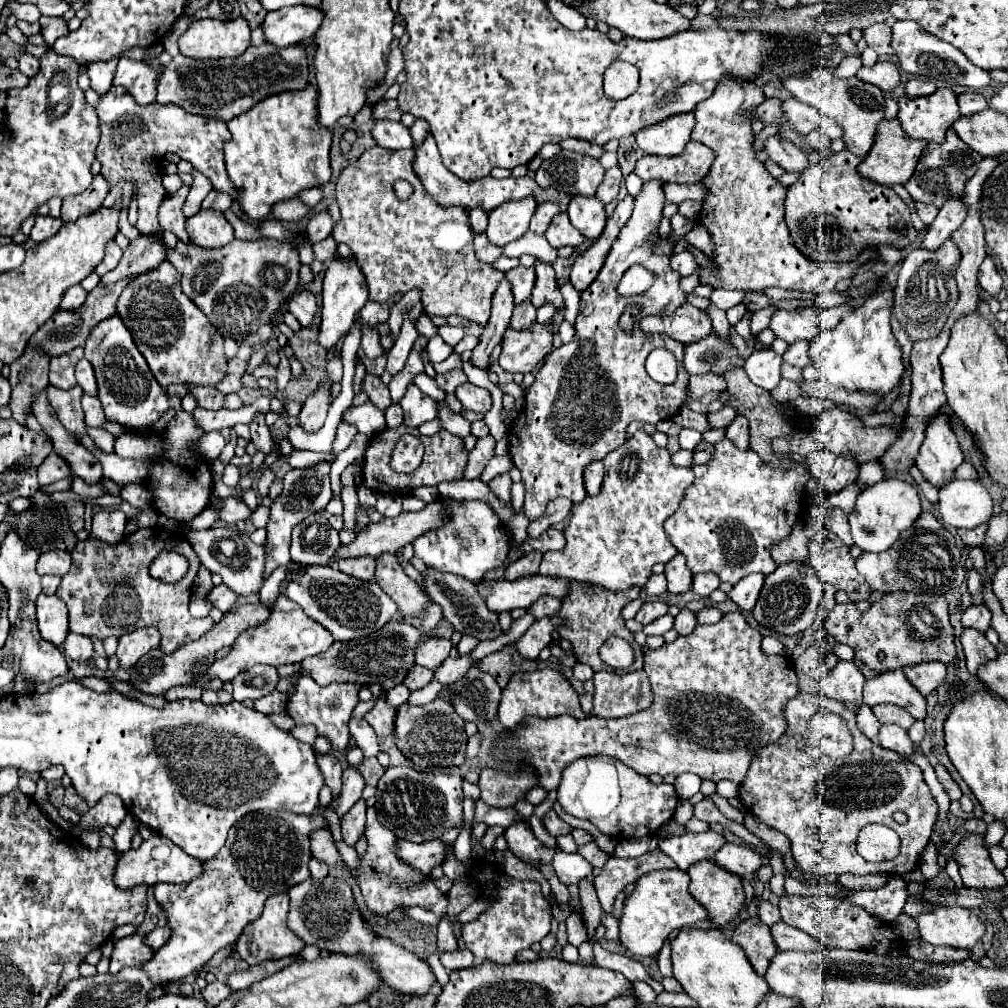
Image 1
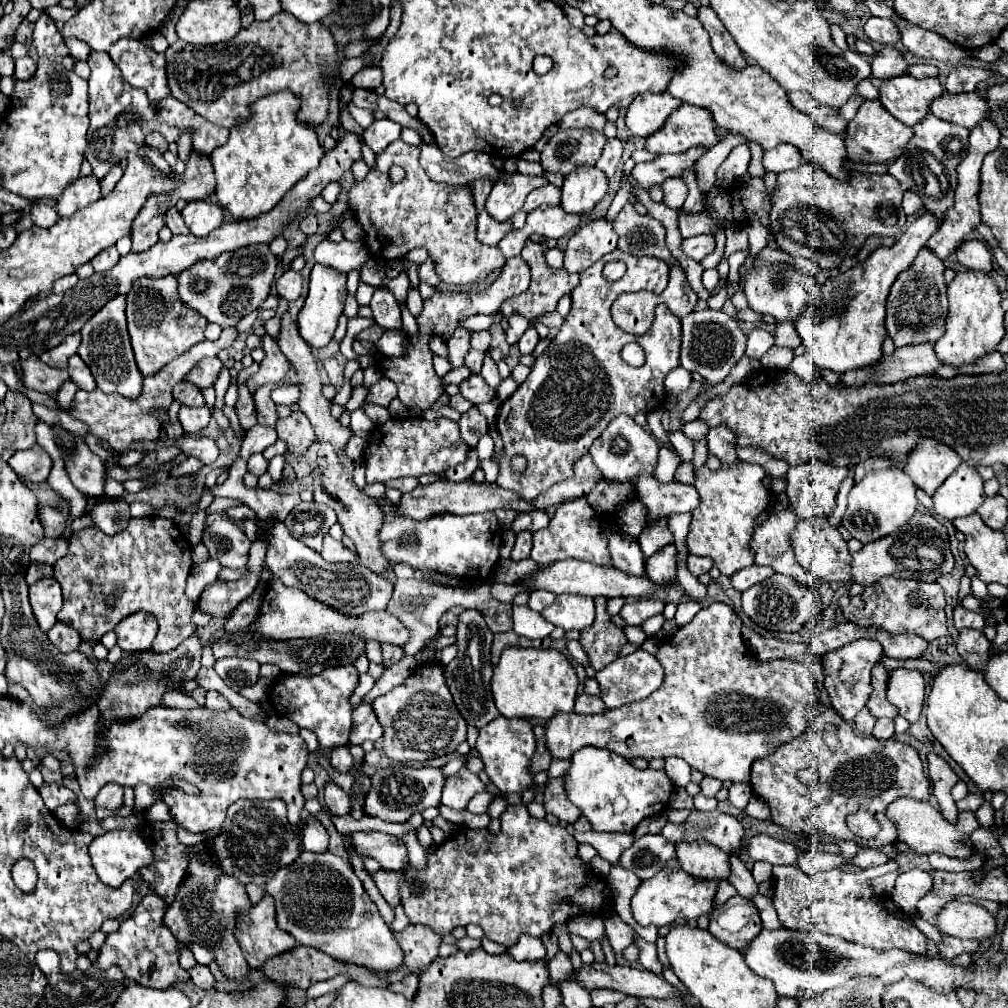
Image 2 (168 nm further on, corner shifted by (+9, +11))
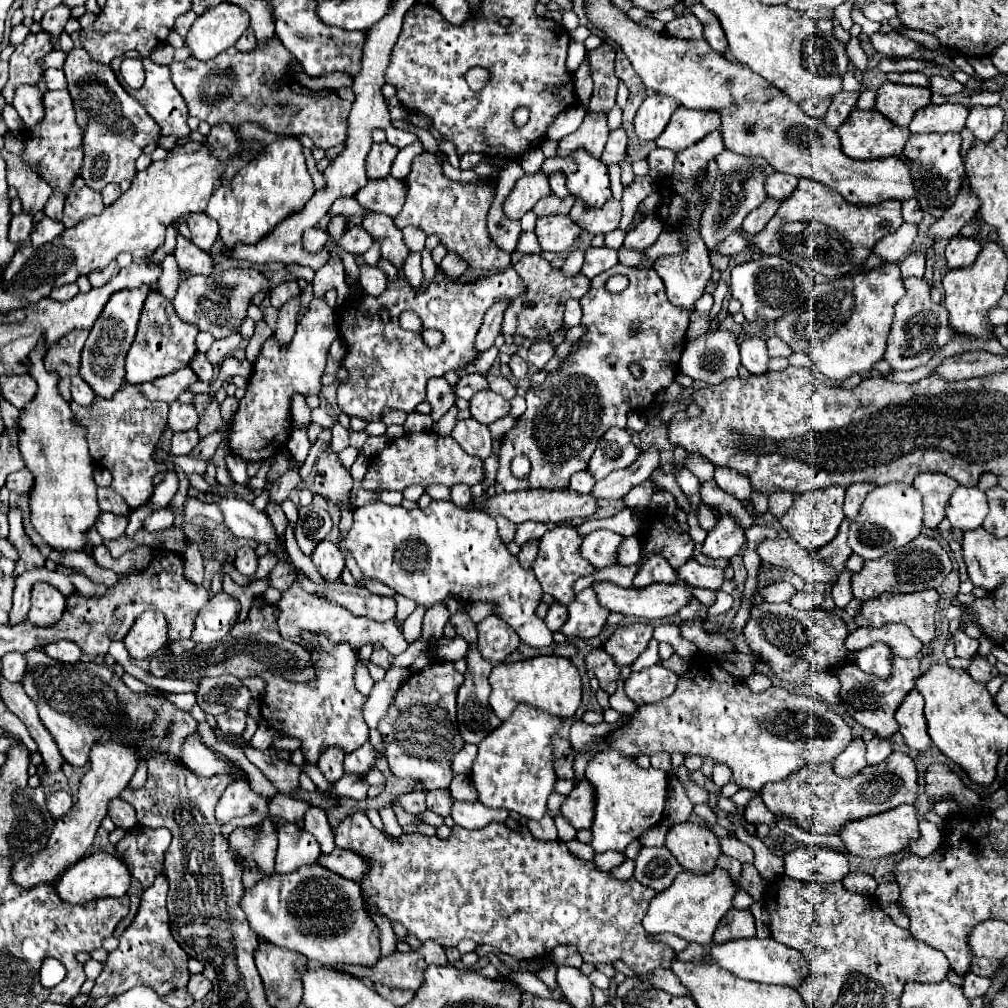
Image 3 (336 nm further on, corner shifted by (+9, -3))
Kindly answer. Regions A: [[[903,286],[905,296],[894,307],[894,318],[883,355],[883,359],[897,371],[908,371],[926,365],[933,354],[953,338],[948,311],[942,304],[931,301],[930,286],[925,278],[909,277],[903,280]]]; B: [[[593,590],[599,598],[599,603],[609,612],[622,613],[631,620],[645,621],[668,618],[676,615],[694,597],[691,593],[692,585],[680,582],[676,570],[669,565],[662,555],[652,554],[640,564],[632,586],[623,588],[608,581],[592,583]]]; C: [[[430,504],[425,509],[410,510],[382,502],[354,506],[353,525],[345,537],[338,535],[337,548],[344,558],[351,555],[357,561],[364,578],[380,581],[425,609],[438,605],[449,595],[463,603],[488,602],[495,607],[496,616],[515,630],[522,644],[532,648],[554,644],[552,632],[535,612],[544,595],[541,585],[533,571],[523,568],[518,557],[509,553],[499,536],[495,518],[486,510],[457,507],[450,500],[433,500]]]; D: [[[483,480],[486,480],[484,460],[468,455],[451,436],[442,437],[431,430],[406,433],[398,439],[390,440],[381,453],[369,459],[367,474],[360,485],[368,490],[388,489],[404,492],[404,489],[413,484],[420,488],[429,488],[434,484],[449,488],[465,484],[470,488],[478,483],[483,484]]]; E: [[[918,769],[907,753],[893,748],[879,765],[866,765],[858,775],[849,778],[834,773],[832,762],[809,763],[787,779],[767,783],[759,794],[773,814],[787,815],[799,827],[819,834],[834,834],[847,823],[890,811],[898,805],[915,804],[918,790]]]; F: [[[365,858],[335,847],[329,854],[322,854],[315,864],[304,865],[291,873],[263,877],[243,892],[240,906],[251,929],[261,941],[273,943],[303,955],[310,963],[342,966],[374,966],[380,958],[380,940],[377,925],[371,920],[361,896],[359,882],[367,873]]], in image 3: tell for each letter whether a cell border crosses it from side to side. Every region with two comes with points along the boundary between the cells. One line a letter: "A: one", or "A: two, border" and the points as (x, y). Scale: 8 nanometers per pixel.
A: one
B: two, border (678, 581), (653, 582), (642, 587), (632, 586)
C: one
D: one
E: one
F: two, border (316, 863), (345, 878), (358, 882)

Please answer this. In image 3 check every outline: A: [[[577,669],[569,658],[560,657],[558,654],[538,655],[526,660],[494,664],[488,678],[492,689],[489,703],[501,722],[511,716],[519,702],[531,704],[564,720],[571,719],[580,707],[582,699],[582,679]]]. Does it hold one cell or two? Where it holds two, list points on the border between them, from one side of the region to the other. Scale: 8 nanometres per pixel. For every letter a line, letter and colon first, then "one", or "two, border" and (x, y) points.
A: one

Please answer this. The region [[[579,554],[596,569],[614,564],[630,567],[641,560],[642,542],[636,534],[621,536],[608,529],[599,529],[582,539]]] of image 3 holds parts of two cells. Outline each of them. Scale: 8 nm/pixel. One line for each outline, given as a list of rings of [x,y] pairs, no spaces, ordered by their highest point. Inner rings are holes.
[[[608,529],[595,530],[582,539],[579,554],[592,563],[596,569],[618,564],[617,549],[620,549],[623,536]]]
[[[638,535],[623,536],[620,549],[617,549],[618,564],[624,567],[635,565],[642,557],[642,542]]]

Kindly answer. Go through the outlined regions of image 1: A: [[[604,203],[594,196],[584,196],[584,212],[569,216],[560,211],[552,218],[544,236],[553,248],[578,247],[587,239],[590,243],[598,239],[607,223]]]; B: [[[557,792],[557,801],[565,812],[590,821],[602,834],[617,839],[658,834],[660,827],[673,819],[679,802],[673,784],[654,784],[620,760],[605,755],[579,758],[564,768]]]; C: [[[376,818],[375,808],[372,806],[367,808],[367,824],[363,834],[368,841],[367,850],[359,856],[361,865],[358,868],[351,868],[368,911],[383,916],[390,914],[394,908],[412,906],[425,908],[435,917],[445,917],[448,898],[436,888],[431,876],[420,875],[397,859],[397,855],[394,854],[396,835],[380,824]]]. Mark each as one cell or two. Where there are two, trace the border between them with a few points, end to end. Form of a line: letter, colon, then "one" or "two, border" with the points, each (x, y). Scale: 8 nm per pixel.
A: two, border (570, 219), (569, 221), (585, 238)
B: one
C: one

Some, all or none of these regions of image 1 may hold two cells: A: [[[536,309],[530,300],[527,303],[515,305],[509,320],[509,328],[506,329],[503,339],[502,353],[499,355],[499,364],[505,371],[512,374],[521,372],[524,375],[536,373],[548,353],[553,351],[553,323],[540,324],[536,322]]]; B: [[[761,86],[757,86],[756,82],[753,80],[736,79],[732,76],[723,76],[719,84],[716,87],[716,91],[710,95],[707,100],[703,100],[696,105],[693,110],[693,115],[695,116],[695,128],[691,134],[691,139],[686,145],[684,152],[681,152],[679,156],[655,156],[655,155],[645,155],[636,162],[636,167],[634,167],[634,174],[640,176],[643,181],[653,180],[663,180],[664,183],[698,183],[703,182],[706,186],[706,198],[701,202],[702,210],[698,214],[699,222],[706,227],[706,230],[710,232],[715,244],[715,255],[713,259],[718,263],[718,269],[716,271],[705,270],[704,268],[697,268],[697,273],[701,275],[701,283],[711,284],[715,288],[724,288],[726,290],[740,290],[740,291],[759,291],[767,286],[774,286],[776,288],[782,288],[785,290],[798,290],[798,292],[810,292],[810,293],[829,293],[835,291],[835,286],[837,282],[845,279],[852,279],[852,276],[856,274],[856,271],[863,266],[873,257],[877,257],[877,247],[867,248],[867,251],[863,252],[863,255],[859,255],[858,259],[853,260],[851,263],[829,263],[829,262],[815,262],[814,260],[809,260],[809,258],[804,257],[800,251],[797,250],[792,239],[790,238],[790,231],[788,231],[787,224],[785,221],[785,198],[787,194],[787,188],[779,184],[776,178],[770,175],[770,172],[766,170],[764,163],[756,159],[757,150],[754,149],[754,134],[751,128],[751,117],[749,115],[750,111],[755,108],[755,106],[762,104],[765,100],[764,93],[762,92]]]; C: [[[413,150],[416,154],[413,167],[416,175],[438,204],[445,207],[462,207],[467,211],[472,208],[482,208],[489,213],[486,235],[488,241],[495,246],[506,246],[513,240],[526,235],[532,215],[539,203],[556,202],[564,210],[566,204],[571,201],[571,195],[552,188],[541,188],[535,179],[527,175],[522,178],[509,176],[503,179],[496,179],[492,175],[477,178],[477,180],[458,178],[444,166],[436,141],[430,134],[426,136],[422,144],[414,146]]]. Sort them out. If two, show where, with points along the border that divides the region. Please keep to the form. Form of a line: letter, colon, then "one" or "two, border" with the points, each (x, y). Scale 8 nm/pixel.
A: two, border (536, 322), (523, 330), (509, 328)
B: two, border (691, 139), (699, 140), (715, 153), (707, 173), (700, 180)
C: two, border (538, 203), (531, 195), (528, 195), (519, 200), (501, 203), (489, 213)

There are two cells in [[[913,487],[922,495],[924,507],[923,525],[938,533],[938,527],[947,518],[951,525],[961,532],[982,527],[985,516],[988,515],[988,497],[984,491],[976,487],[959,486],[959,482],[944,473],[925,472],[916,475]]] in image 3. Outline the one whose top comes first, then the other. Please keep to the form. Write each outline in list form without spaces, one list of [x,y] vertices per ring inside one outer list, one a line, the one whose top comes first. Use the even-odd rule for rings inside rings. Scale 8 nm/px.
[[[925,472],[916,475],[912,484],[922,495],[923,525],[937,534],[939,524],[946,518],[947,503],[959,482],[944,473]]]
[[[959,486],[949,499],[946,518],[961,532],[982,527],[988,515],[988,497],[976,487]]]

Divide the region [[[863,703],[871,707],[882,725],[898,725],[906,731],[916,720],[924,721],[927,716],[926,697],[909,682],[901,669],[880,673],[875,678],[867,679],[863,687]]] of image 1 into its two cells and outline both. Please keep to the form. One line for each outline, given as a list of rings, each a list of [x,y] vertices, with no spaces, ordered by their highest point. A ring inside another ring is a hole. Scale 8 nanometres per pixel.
[[[901,669],[867,679],[863,687],[863,703],[870,707],[877,704],[894,704],[903,708],[915,720],[924,721],[927,716],[926,697],[909,682]]]
[[[877,704],[871,709],[882,725],[898,725],[907,731],[916,722],[915,718],[908,715],[908,712],[894,706],[894,704]]]

